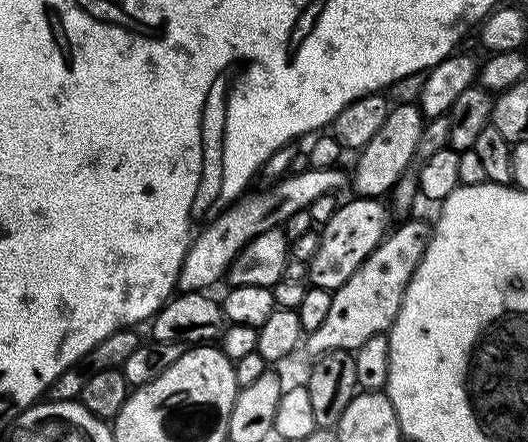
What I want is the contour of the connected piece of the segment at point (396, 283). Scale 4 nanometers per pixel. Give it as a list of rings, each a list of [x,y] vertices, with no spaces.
[[[410,221],[392,233],[376,245],[355,274],[332,293],[332,306],[324,325],[309,332],[304,343],[312,357],[335,348],[356,351],[370,338],[387,332],[394,323],[414,268],[426,252],[430,229],[420,221]]]

